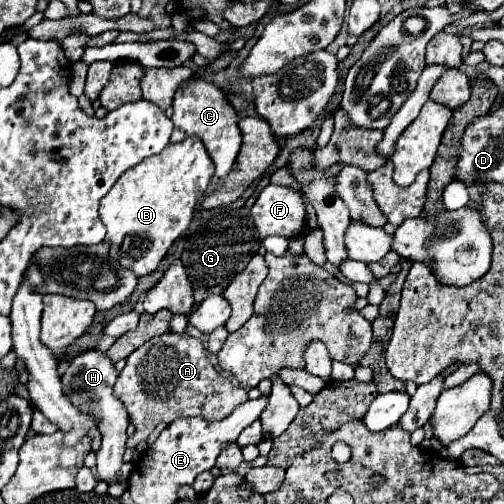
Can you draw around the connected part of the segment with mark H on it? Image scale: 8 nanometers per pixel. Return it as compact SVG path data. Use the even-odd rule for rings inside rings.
M90 349L84 351L80 355L76 355L68 369L62 375L62 389L64 395L72 401L74 407L78 407L78 411L92 415L92 417L100 417L100 433L102 433L102 447L96 453L98 455L98 463L96 463L96 471L100 475L102 481L114 481L118 469L122 467L122 455L126 451L126 427L128 427L128 413L124 403L114 395L114 383L118 379L118 371L114 367L114 363L110 361L110 357L106 357L106 353Z

